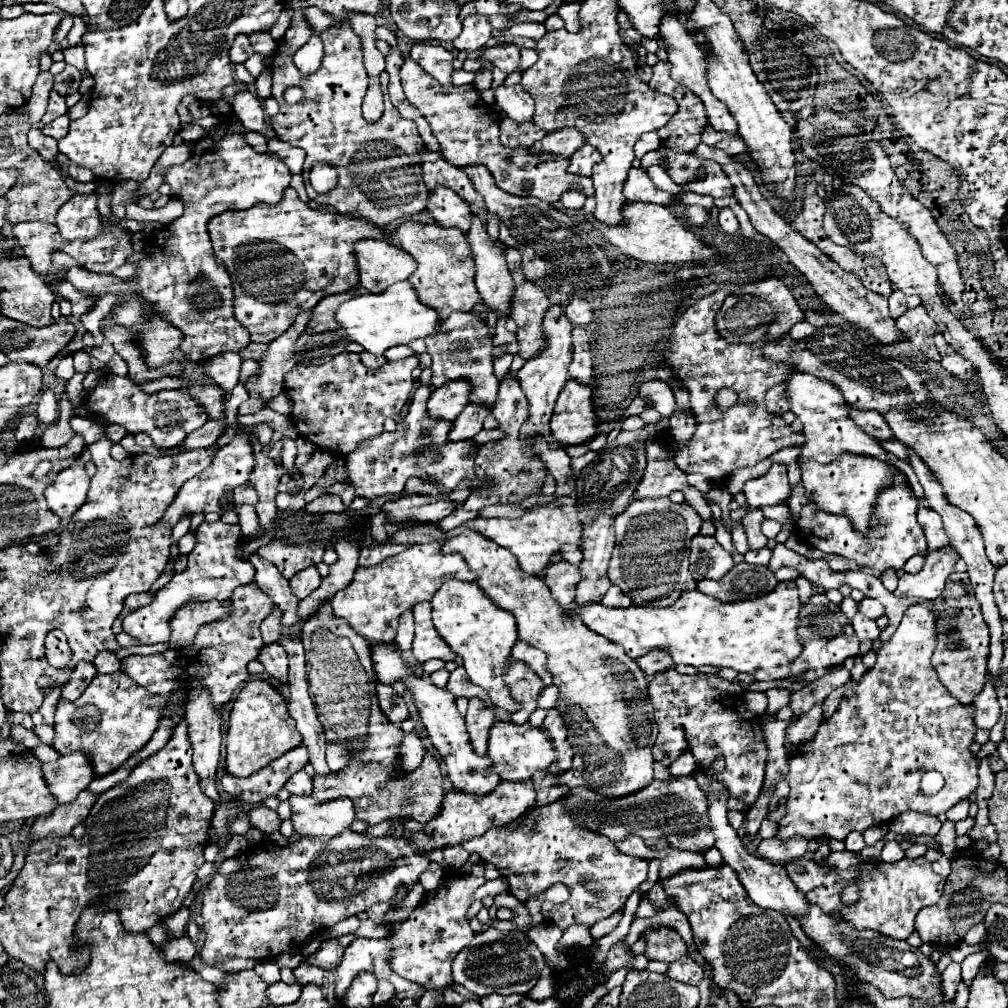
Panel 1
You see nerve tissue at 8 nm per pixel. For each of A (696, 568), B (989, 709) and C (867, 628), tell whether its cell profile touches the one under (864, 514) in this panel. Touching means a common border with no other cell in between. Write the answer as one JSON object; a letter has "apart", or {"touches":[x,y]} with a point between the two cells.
{"A":"apart","B":"apart","C":"apart"}

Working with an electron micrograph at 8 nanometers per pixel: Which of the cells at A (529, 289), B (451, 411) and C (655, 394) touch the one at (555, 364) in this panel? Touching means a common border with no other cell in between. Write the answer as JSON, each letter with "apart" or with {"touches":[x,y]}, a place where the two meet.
{"A":{"touches":[541,335]},"B":"apart","C":"apart"}

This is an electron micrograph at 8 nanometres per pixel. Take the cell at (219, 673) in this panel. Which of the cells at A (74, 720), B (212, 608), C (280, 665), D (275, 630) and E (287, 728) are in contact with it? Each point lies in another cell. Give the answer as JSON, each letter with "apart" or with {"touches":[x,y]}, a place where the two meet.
{"A":{"touches":[139,684]},"B":{"touches":[209,623]},"C":{"touches":[259,651]},"D":{"touches":[260,624]},"E":{"touches":[240,688]}}

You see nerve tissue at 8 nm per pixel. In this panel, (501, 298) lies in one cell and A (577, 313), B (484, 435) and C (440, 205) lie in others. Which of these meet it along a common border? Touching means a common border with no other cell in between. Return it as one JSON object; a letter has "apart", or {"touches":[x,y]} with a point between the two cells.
{"A":"apart","B":"apart","C":{"touches":[470,223]}}

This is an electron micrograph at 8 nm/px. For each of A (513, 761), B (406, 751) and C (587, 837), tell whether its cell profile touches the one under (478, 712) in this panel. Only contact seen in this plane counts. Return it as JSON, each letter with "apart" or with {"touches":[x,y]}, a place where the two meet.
{"A":{"touches":[488,737]},"B":"apart","C":"apart"}

